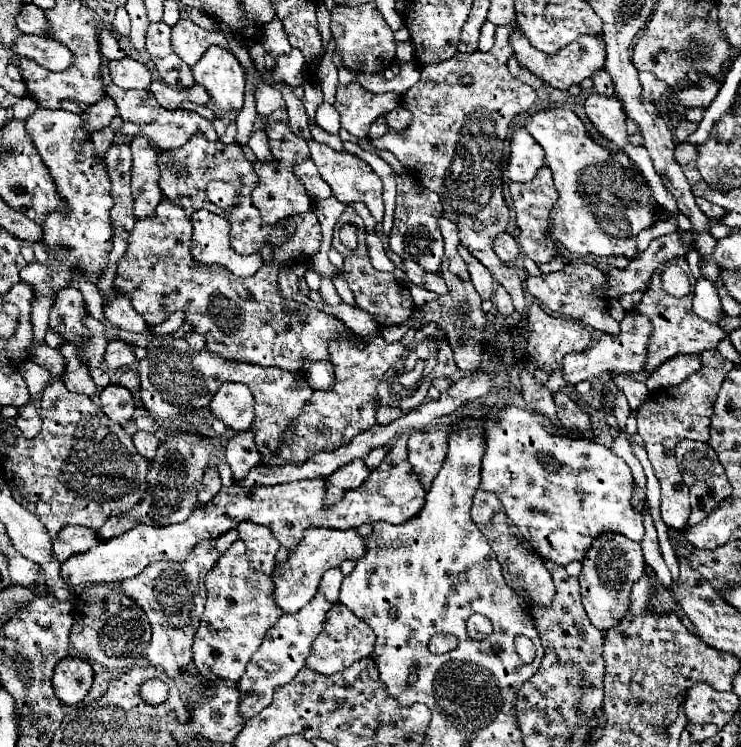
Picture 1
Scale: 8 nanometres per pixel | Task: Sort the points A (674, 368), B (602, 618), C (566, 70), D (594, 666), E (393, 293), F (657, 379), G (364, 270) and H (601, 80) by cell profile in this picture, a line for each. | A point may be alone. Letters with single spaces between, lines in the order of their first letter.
A F
B
C
D
E G
H

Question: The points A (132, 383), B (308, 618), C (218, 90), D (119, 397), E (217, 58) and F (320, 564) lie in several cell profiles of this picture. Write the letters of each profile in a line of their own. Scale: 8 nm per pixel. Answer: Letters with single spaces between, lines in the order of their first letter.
A
B
C E
D
F

